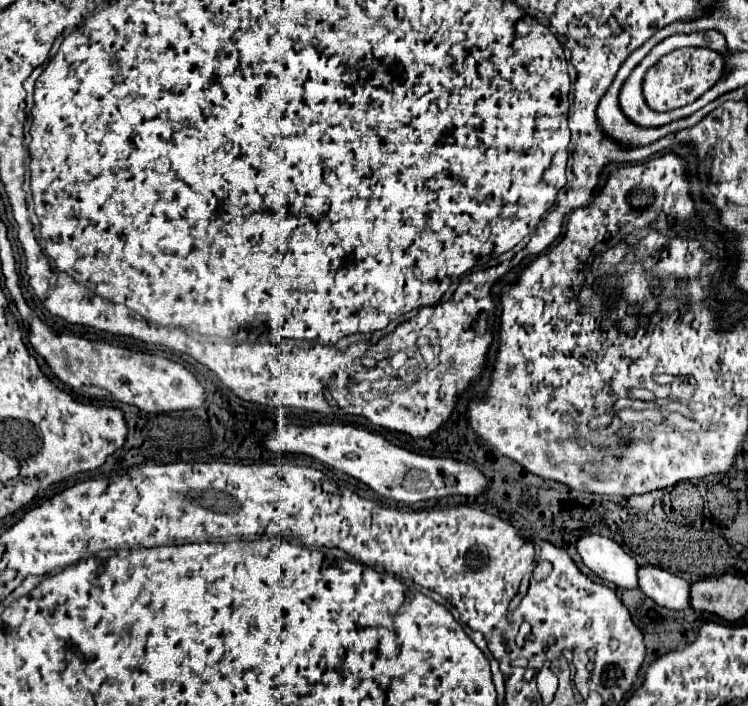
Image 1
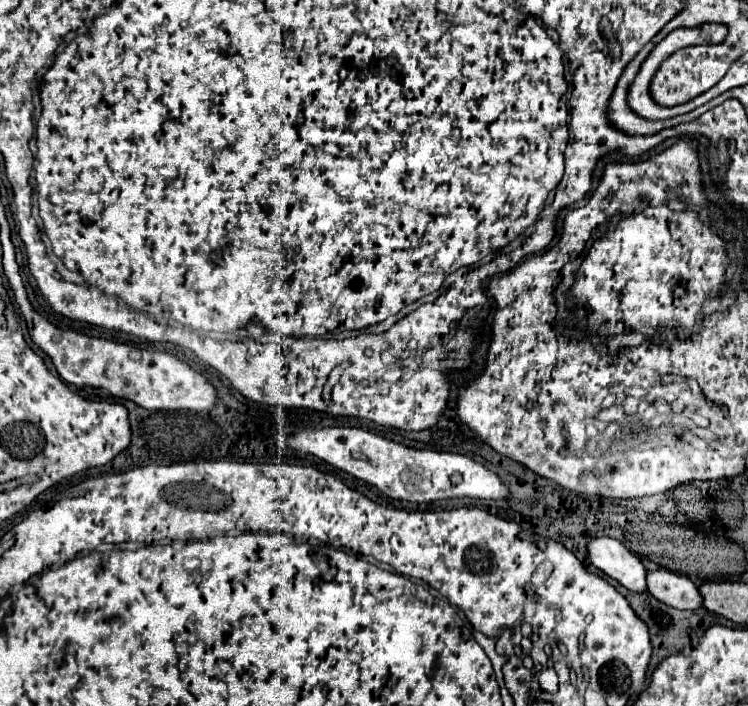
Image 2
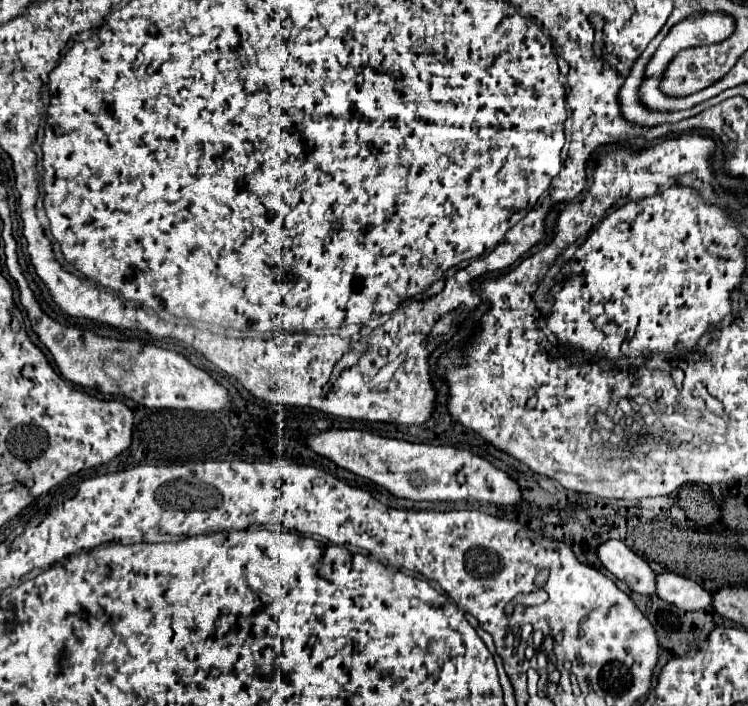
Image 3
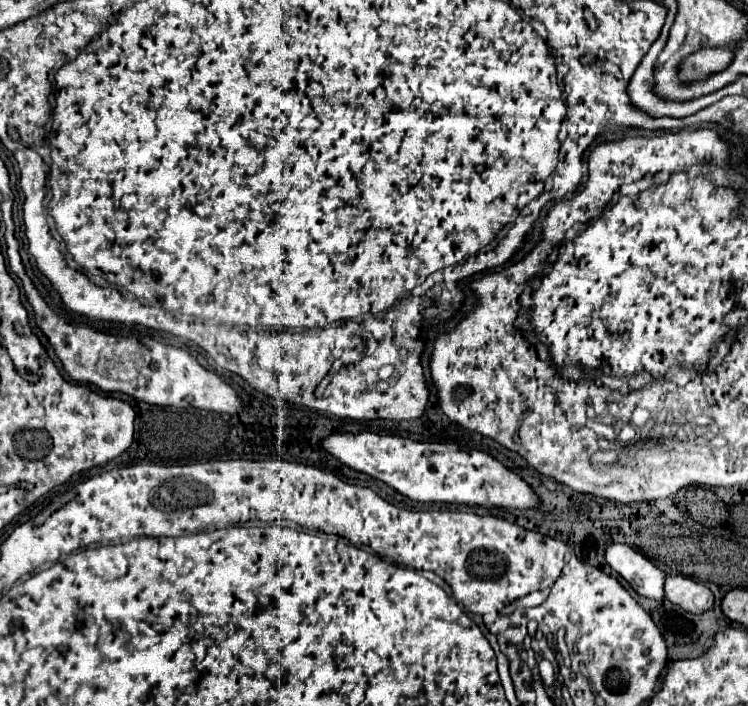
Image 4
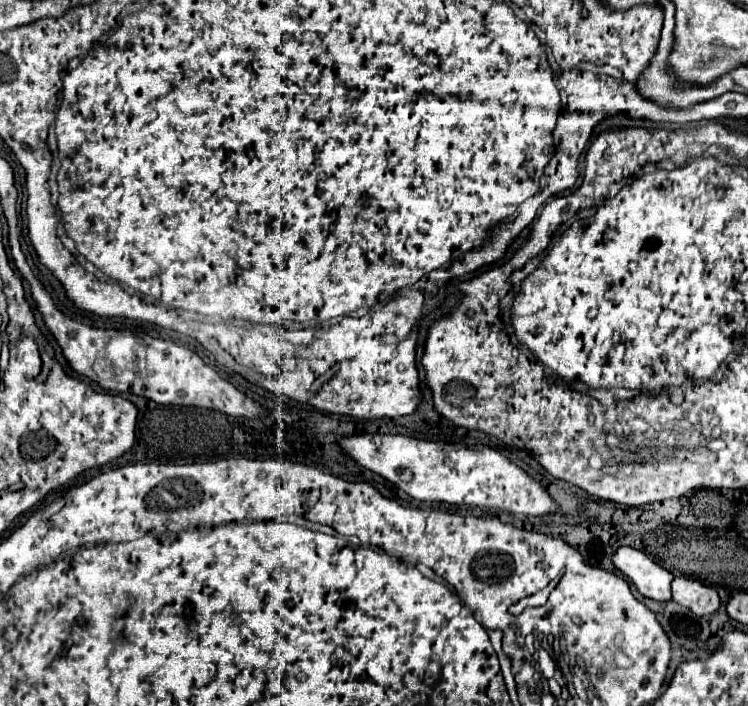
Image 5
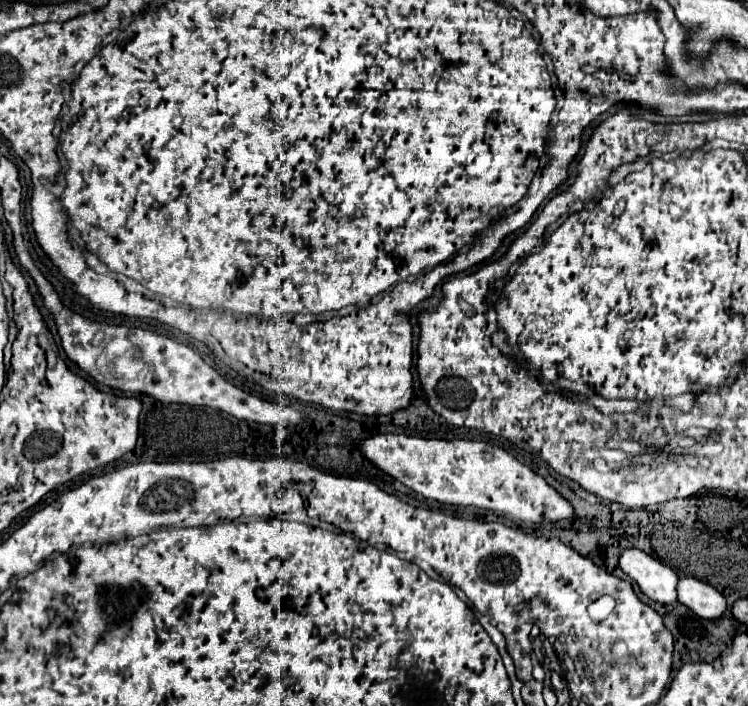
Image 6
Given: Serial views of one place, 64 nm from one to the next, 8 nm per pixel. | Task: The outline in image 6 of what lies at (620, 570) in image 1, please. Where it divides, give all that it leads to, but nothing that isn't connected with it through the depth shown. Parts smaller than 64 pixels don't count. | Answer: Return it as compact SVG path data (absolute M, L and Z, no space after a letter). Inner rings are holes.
M628 548L620 554L620 568L640 586L642 594L660 604L676 602L678 576L672 568L638 548Z

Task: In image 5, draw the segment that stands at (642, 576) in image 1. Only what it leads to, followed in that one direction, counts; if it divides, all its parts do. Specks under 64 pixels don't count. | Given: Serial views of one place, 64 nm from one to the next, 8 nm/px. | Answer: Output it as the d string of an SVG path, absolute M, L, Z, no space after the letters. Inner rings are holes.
M678 576L670 584L670 590L672 590L672 600L676 604L692 610L696 616L706 616L720 608L718 592L694 578Z

